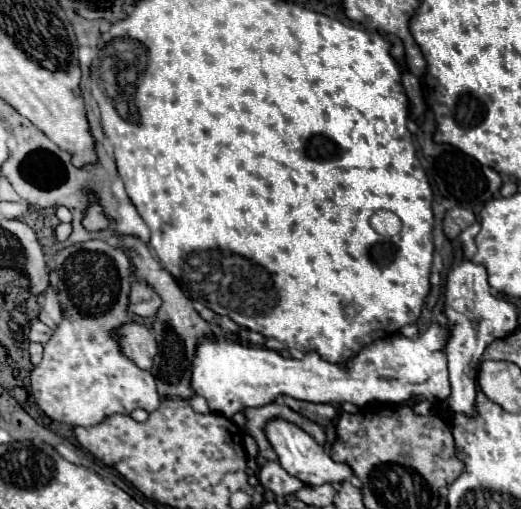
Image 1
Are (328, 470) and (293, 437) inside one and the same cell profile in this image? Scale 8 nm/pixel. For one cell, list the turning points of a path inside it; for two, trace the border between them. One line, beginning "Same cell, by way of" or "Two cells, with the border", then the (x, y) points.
Same cell, by way of (311, 466), (296, 454)

